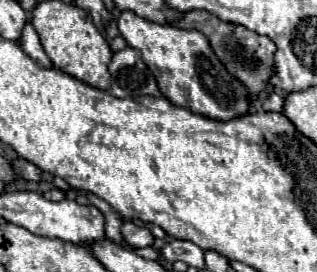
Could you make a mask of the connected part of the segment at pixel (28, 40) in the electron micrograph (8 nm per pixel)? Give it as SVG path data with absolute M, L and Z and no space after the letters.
M26 22L26 26L22 28L20 46L22 46L22 50L24 50L36 64L40 64L40 66L44 66L44 68L50 68L50 66L52 66L50 58L44 54L42 46L40 46L40 40L38 40L38 34L36 34L32 22Z

